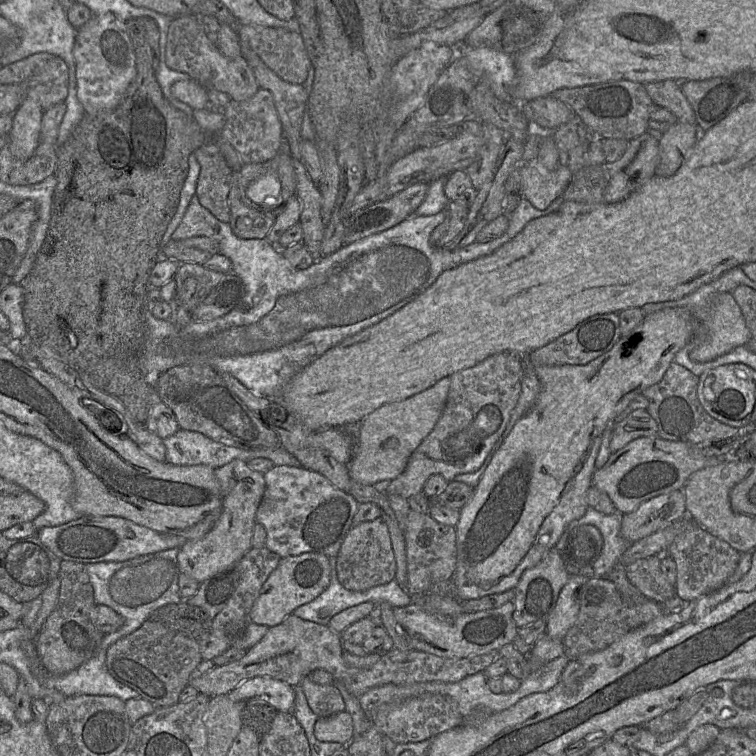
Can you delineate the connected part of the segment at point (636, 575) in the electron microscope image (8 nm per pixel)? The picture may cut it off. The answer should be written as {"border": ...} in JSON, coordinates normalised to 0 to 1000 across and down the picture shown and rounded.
{"border":[[[873,735],[845,739],[827,750],[832,769],[857,792],[877,799],[893,784],[873,751]]]}

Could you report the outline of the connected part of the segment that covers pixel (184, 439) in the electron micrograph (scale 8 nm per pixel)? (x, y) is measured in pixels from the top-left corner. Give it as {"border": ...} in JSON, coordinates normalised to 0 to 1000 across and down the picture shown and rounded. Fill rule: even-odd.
{"border":[[[237,567],[231,574],[216,581],[220,593],[220,611],[230,615],[274,615],[282,619],[295,616],[308,608],[327,611],[335,606],[353,606],[364,615],[397,618],[396,608],[374,591],[369,593],[316,593],[286,585],[267,573]]]}

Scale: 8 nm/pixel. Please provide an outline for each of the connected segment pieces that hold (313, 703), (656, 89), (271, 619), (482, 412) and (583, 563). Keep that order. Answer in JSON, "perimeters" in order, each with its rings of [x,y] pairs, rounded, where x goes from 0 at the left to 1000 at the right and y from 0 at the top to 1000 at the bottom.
{"perimeters":[[[[407,893],[399,898],[396,907],[403,918],[407,933],[422,950],[456,939],[454,922],[448,911],[440,905],[418,905]]],[[[882,104],[849,111],[866,139],[884,144],[897,160],[922,167],[919,149],[896,107]]],[[[403,730],[372,738],[365,751],[348,771],[328,812],[328,820],[354,829],[368,827],[389,806],[415,794],[435,775],[437,757],[435,737],[425,731]]],[[[677,466],[649,470],[622,487],[598,495],[591,530],[581,556],[545,599],[536,622],[516,636],[509,652],[540,660],[558,651],[562,638],[571,628],[581,627],[595,636],[601,635],[606,627],[631,623],[665,582],[677,542],[684,536],[688,524],[692,496],[690,476],[687,470]]],[[[758,689],[747,700],[734,725],[747,747],[770,753],[783,749],[796,722],[795,705],[787,696]]]]}

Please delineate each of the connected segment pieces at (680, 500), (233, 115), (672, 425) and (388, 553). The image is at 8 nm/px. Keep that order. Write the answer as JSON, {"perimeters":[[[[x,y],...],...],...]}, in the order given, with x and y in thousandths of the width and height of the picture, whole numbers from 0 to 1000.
{"perimeters":[[[[903,648],[876,653],[849,665],[840,676],[821,681],[821,706],[833,720],[873,702],[909,683]]],[[[343,116],[324,134],[304,132],[294,148],[298,165],[288,179],[308,193],[323,218],[351,216],[362,210],[374,198],[373,164],[354,119]]],[[[889,478],[877,500],[848,519],[857,528],[856,544],[869,561],[870,577],[922,589],[960,583],[978,575],[978,566],[958,561],[933,544],[923,526],[923,507],[922,496]]],[[[501,684],[467,694],[450,724],[444,749],[447,769],[464,782],[484,782],[522,767],[524,739],[509,689]]]]}

